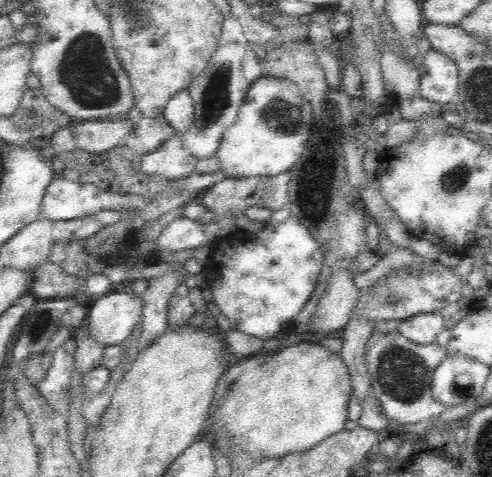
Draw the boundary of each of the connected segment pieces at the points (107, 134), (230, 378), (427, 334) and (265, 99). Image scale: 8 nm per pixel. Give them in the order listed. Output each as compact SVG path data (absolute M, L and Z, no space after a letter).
M76 120L69 129L72 131L76 148L86 152L101 153L124 144L123 138L132 130L132 122L104 122L103 120Z
M301 341L282 347L275 354L247 357L230 364L230 369L218 380L210 418L212 424L218 424L218 430L225 429L230 442L235 442L248 455L256 459L280 458L290 452L310 450L322 440L344 430L352 398L351 374L340 352L331 352L323 345Z
M440 311L420 313L400 321L397 331L416 344L432 344L438 334L445 328Z
M261 76L251 83L236 122L225 128L215 154L228 178L278 176L298 162L312 122L311 104L299 92L299 88L285 78Z

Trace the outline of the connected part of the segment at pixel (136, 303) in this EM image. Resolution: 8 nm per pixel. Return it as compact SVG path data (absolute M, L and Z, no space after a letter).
M108 292L88 303L88 334L104 347L121 345L141 318L142 301L133 292Z

